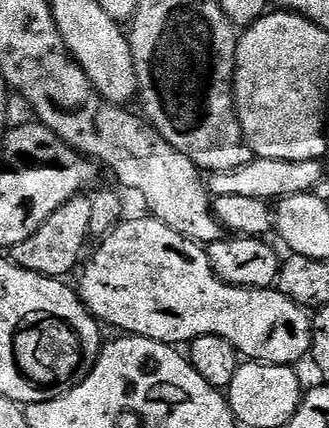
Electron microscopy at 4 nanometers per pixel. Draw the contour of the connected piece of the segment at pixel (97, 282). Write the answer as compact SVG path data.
M143 215L143 217L134 217L129 221L129 219L123 220L121 223L114 226L113 229L110 230L109 233L106 234L105 237L101 238L97 242L98 250L95 251L94 254L89 257L88 260L81 266L80 274L82 273L82 278L79 279L78 285L76 284L76 292L79 297L82 299L82 304L85 305L86 309L89 311L90 314L93 315L94 320L101 323L103 326L111 325L112 328L118 329L114 331L121 331L123 334L126 335L133 335L136 337L147 337L148 339L152 339L153 341L159 341L160 343L164 343L165 345L173 345L175 347L182 347L185 346L190 340L194 337L199 337L200 335L220 335L220 339L228 339L228 343L232 343L232 347L238 350L239 354L243 358L252 360L252 361L261 361L263 365L289 365L291 367L297 366L297 361L301 359L302 356L309 354L312 349L312 317L307 310L303 309L301 305L297 305L295 301L292 299L288 299L284 294L279 293L277 288L271 287L269 289L238 289L234 285L226 285L219 279L215 273L212 271L212 267L210 266L210 260L208 259L208 255L206 254L205 248L199 245L196 241L190 241L184 235L180 235L176 231L172 231L172 227L168 227L163 221L157 221L152 216Z

